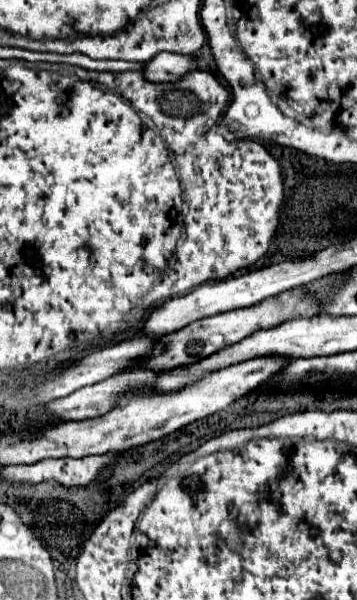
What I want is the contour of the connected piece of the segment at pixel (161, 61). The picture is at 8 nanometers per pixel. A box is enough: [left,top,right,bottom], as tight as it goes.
[142,52,196,82]

